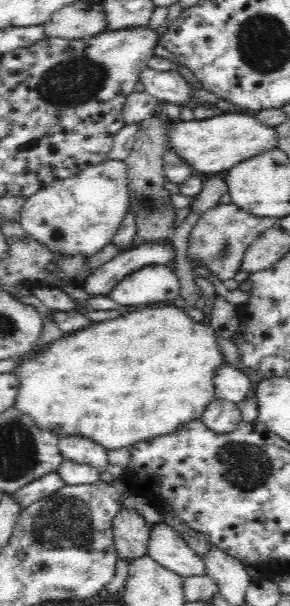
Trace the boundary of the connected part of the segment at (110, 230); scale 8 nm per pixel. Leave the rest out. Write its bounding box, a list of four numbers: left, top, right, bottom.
[18,159,130,256]

